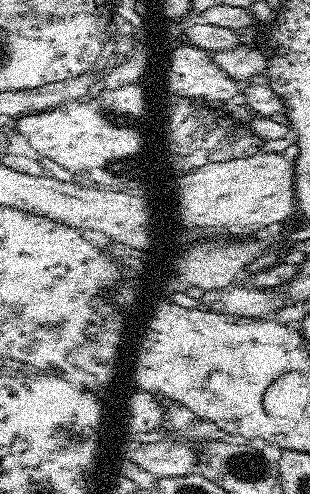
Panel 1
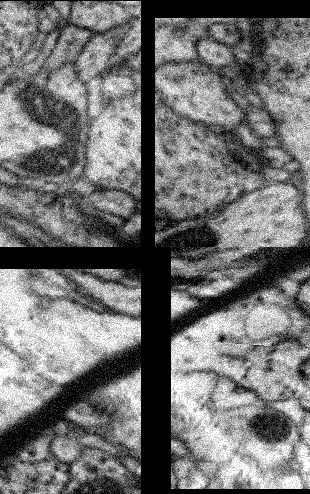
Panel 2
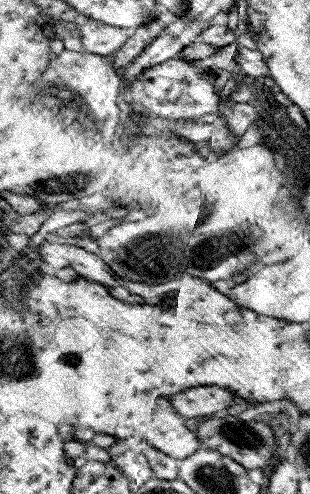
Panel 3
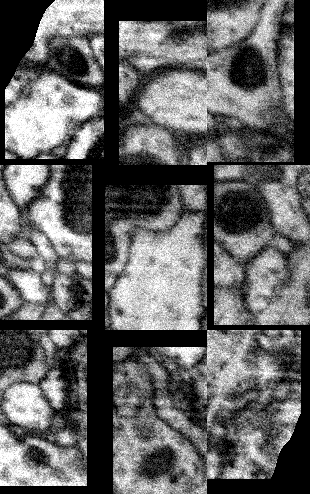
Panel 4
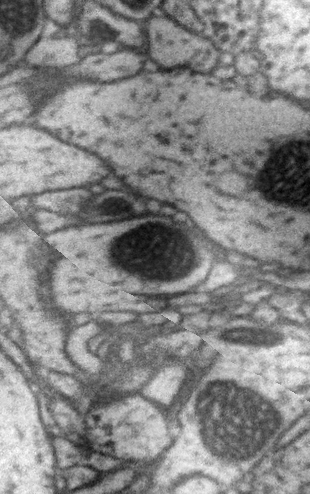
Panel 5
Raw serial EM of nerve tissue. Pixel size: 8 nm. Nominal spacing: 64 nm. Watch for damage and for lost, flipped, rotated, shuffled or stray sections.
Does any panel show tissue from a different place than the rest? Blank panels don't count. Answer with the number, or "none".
4

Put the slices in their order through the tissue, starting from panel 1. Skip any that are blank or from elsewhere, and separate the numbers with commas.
1, 2, 3, 5

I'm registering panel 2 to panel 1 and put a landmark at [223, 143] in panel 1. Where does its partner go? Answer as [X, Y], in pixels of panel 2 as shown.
[248, 173]

